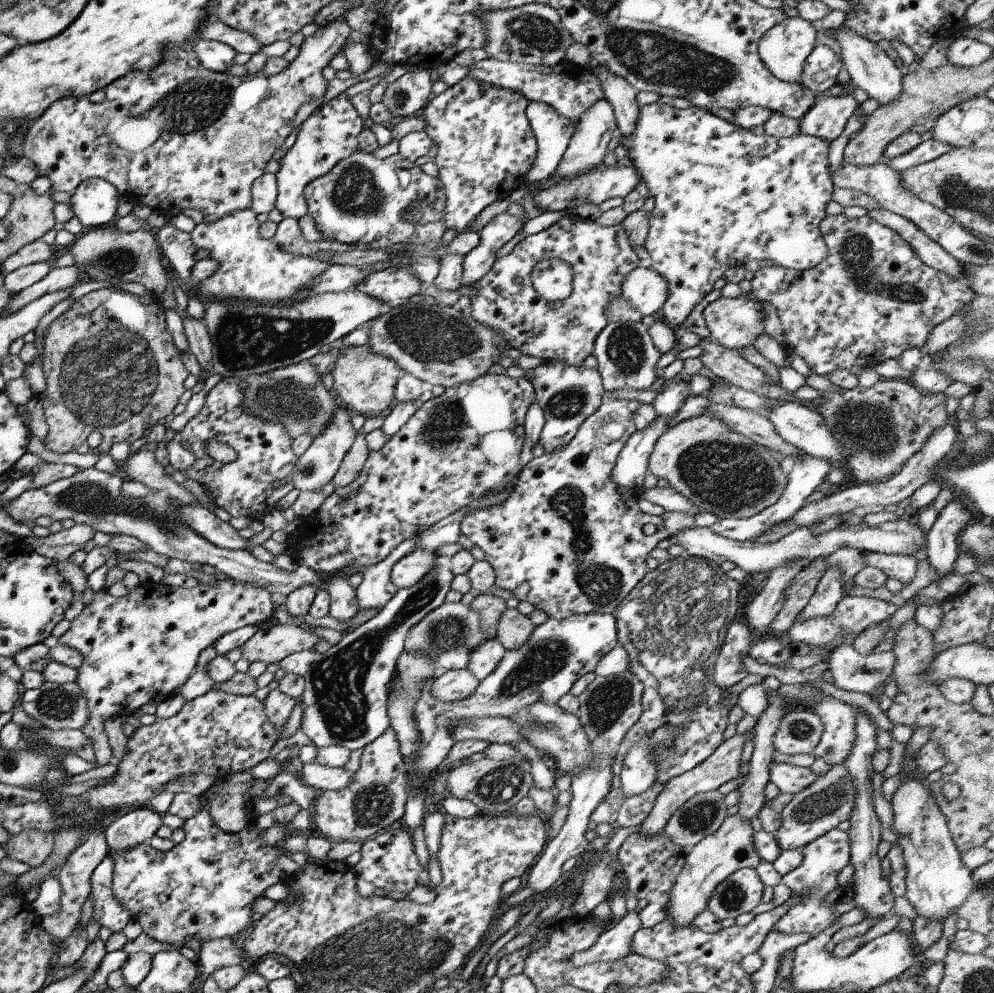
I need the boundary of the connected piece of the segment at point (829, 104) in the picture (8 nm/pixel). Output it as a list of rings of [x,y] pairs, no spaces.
[[[853,84],[841,85],[841,96],[822,96],[798,119],[798,134],[817,137],[829,143],[837,138],[847,122],[847,118],[858,108],[851,96]]]

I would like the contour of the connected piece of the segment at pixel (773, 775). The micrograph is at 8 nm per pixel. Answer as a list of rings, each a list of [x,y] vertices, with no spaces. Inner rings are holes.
[[[773,763],[768,766],[768,780],[777,786],[780,793],[795,794],[819,776],[809,768],[796,767],[788,763]]]

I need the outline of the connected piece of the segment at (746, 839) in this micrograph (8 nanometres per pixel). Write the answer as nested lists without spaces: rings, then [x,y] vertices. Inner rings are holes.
[[[736,814],[726,816],[713,834],[702,838],[685,853],[685,862],[670,890],[667,905],[667,918],[675,923],[676,927],[691,923],[695,915],[705,910],[707,899],[710,898],[715,886],[732,872],[745,867],[756,868],[761,860],[753,844],[753,833],[747,819]]]

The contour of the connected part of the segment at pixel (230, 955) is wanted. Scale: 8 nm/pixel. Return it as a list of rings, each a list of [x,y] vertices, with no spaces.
[[[229,937],[203,941],[198,950],[199,971],[208,976],[216,968],[229,965],[250,966],[243,956],[243,949],[238,949]]]

